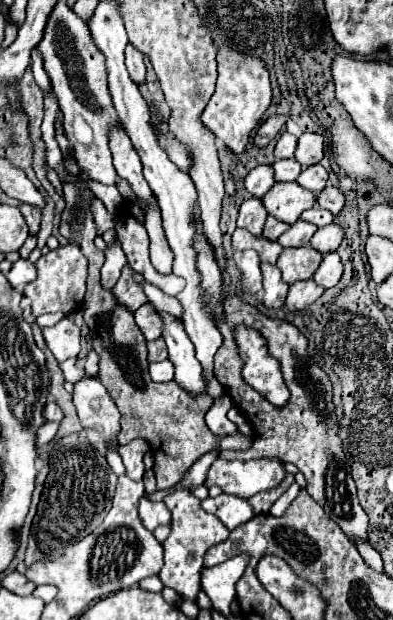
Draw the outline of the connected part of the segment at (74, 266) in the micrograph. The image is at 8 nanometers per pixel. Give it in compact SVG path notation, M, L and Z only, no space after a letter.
M69 243L65 247L49 251L47 255L41 255L41 259L35 263L35 267L37 267L37 279L27 283L25 291L23 291L23 295L31 299L31 309L33 309L35 317L39 317L43 313L55 313L55 311L69 315L75 311L75 307L81 307L83 295L85 295L87 261L81 253L79 245Z

